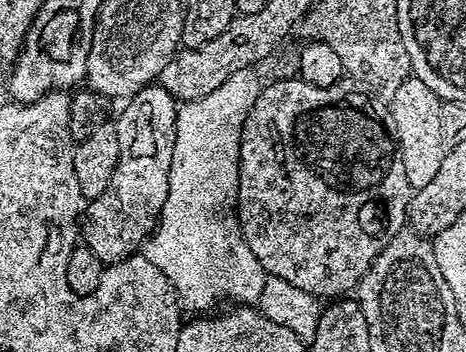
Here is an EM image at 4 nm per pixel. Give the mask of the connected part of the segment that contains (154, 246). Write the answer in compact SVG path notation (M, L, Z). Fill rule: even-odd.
M252 67L242 71L234 71L234 75L230 75L230 79L226 79L226 83L222 83L222 87L218 87L218 91L210 91L210 95L202 95L202 99L183 102L176 110L176 155L172 168L168 170L168 198L162 207L156 228L153 229L151 237L142 246L142 252L146 259L150 259L150 263L154 263L154 267L158 267L158 271L162 271L162 275L166 275L166 279L170 279L170 283L176 289L176 295L181 302L185 306L193 305L196 311L211 310L208 308L215 301L222 300L223 297L232 301L228 303L256 303L259 302L262 295L262 283L266 274L262 263L258 263L254 251L250 251L240 230L240 219L236 216L236 188L240 182L240 132L244 126L246 115L250 111L250 107L254 107L262 88L262 80L260 81L256 72L257 70Z

